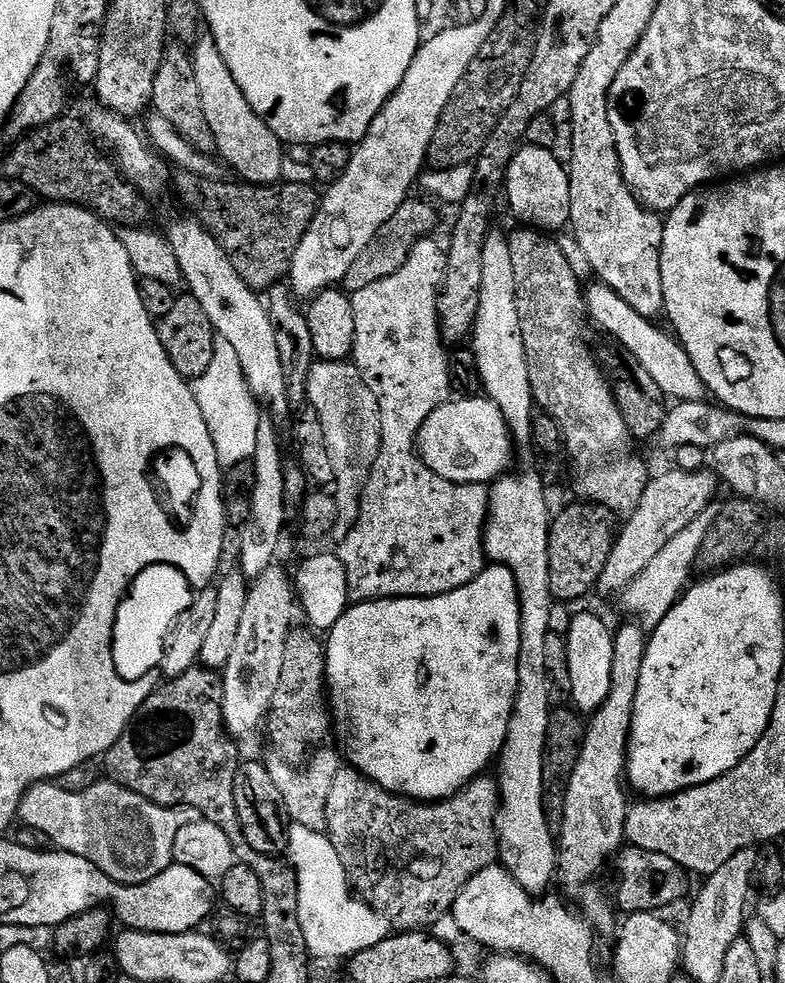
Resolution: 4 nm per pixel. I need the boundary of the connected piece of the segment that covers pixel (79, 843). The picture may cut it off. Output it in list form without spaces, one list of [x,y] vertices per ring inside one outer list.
[[[101,782],[90,790],[62,790],[59,783],[33,784],[20,802],[19,823],[41,832],[53,849],[78,854],[94,862],[117,884],[145,884],[174,863],[174,838],[178,830],[202,819],[193,808],[167,808],[142,798],[115,782]]]

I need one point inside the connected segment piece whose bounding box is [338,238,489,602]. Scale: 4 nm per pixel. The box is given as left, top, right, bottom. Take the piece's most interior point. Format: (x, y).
(419, 534)

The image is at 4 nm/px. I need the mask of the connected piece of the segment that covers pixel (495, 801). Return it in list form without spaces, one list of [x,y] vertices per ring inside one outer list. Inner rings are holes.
[[[341,766],[337,777],[334,778],[334,787],[330,790],[330,802],[327,803],[326,812],[328,814],[327,835],[332,839],[334,850],[338,850],[338,858],[342,858],[342,866],[348,875],[348,882],[352,885],[355,895],[363,900],[365,904],[378,913],[378,915],[388,921],[393,929],[402,932],[419,932],[431,929],[436,921],[443,916],[449,915],[466,882],[478,874],[478,870],[486,870],[486,866],[497,863],[498,860],[498,833],[496,831],[497,816],[500,813],[500,786],[495,779],[491,780],[491,775],[481,774],[476,779],[470,781],[462,791],[455,792],[452,796],[447,796],[444,800],[435,802],[417,802],[408,796],[400,796],[396,792],[387,792],[382,786],[378,786],[373,780],[368,779],[351,766]]]

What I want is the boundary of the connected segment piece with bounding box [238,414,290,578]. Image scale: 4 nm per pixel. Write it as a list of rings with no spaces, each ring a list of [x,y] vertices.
[[[261,415],[258,424],[257,445],[252,459],[254,466],[254,494],[250,502],[250,518],[239,525],[240,564],[239,571],[249,578],[260,576],[266,569],[273,567],[276,551],[280,548],[280,539],[284,536],[284,523],[288,520],[290,505],[286,502],[283,472],[285,459],[282,456],[280,436],[275,419]]]

